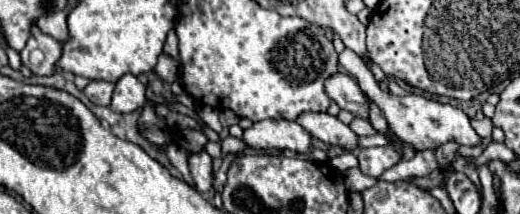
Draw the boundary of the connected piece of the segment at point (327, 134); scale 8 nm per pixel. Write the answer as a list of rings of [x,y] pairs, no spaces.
[[[301,113],[301,117],[297,117],[297,123],[311,137],[317,137],[327,145],[341,145],[345,149],[357,147],[357,135],[349,129],[349,125],[341,123],[329,113]]]

